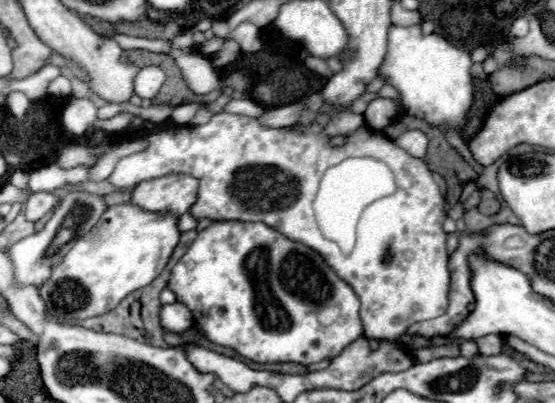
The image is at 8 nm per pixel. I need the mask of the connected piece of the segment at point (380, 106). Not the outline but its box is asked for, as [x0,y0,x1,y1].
[364,99,396,131]

